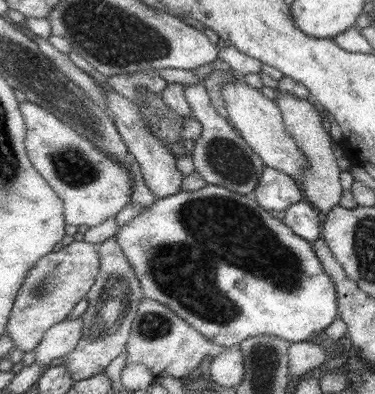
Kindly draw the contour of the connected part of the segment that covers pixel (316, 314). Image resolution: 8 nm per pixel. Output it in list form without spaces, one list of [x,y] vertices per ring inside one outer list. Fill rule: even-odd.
[[[206,183],[196,191],[180,191],[158,198],[153,204],[148,204],[146,209],[141,210],[138,216],[128,221],[124,227],[118,227],[114,238],[138,276],[145,298],[163,303],[165,307],[175,311],[181,319],[184,319],[184,322],[195,327],[204,338],[210,339],[218,346],[238,346],[245,338],[259,334],[277,336],[291,343],[306,341],[315,332],[324,331],[339,314],[336,286],[330,282],[330,277],[323,270],[323,266],[320,266],[319,257],[314,256],[307,239],[300,238],[300,235],[293,233],[290,227],[284,226],[280,218],[264,211],[252,196],[236,194],[224,187]]]

